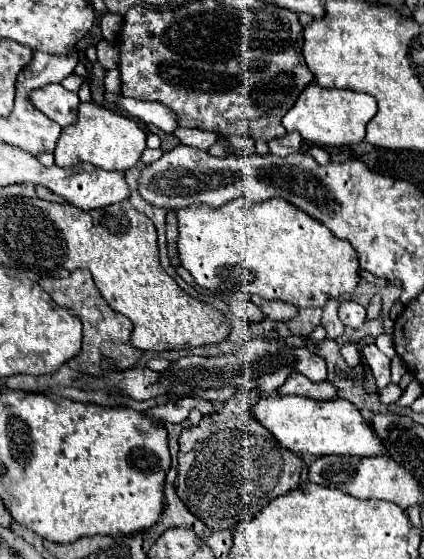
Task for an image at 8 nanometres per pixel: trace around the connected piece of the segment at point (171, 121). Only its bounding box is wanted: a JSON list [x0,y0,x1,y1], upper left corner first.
[120,98,180,134]

